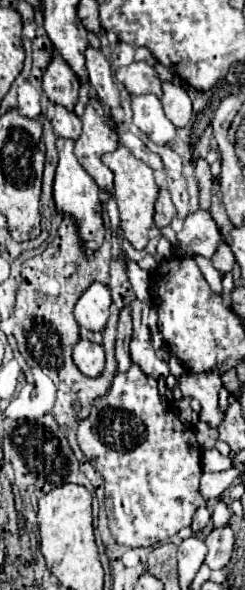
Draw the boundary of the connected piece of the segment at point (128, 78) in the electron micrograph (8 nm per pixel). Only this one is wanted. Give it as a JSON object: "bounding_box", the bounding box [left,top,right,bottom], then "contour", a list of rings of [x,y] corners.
{"bounding_box":[116,62,162,98],"contour":[[[132,62],[116,70],[116,80],[126,86],[126,90],[134,96],[140,94],[156,94],[162,98],[162,80],[156,70],[146,62]]]}

